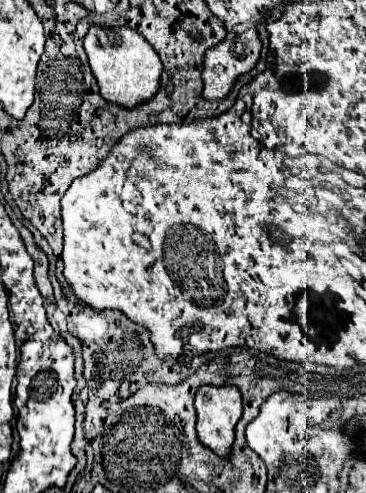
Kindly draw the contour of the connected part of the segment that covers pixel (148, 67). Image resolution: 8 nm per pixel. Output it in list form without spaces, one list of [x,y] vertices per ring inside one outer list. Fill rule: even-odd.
[[[92,26],[92,34],[86,34],[86,54],[88,54],[90,68],[92,68],[92,72],[94,72],[96,80],[98,80],[100,94],[108,102],[134,108],[134,106],[142,104],[144,100],[148,100],[150,96],[154,96],[158,92],[162,60],[152,50],[150,42],[142,34],[138,34],[136,28],[130,28],[130,26]]]

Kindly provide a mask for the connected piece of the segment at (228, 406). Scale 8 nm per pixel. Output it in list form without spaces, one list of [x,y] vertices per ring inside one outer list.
[[[204,384],[196,390],[194,396],[194,406],[198,412],[198,422],[196,422],[196,430],[198,430],[198,438],[204,446],[208,446],[210,450],[214,450],[218,456],[228,456],[230,454],[230,446],[234,442],[234,428],[242,416],[242,396],[240,390],[232,384],[224,384],[224,386],[210,386]]]

